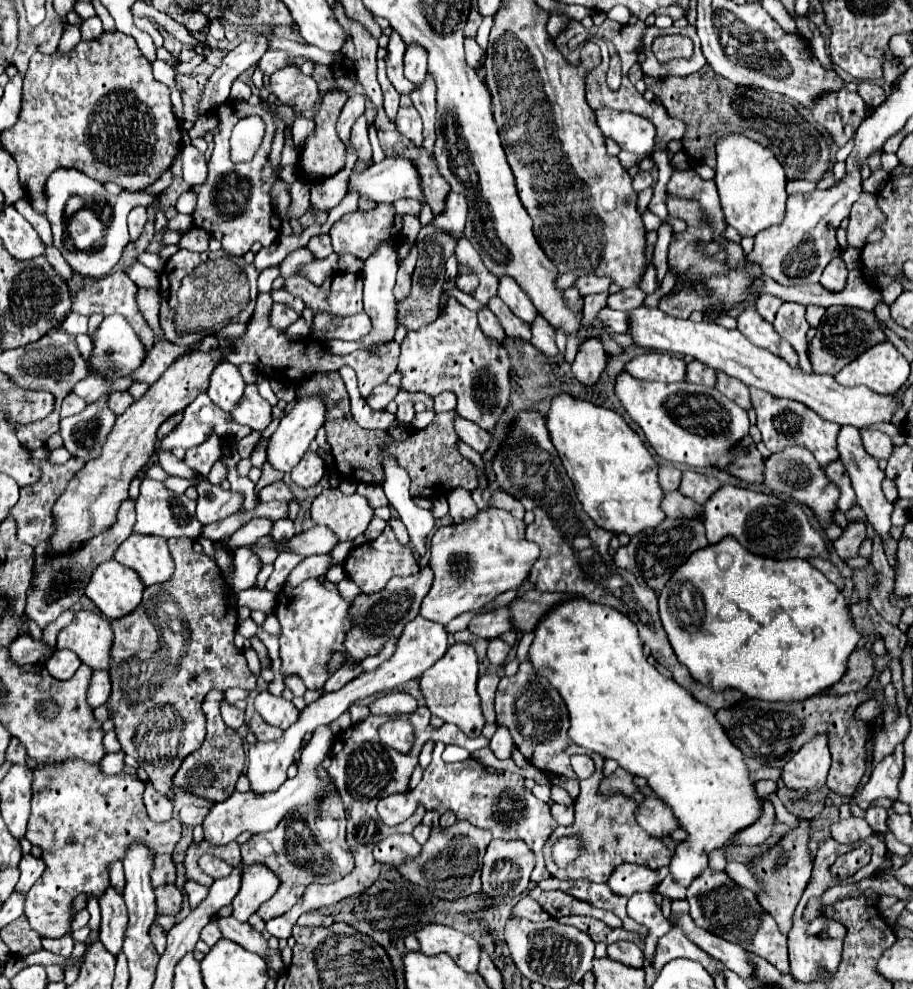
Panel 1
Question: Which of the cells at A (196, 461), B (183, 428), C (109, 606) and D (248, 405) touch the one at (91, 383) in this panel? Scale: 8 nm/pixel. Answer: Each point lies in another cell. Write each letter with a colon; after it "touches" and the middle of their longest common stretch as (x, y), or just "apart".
A: apart
B: apart
C: apart
D: apart

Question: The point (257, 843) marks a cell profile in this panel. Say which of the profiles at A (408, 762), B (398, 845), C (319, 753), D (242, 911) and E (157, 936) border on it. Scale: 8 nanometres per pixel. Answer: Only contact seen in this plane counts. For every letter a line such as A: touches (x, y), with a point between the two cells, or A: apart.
A: touches (306, 891)
B: apart
C: touches (293, 810)
D: touches (274, 874)
E: apart

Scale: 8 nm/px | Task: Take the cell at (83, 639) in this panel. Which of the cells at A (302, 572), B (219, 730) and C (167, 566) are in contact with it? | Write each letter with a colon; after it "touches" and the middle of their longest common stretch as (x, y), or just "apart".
A: apart
B: apart
C: apart

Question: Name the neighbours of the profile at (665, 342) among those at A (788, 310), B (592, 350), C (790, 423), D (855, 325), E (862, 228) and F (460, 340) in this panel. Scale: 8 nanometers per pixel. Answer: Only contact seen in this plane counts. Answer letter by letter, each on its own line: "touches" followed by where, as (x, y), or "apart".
A: touches (804, 371)
B: apart
C: touches (798, 402)
D: touches (824, 373)
E: apart
F: apart

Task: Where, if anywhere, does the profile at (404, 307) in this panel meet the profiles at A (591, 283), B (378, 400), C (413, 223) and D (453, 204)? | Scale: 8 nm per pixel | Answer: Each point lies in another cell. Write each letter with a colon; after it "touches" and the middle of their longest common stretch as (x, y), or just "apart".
A: apart
B: apart
C: touches (417, 234)
D: touches (444, 232)

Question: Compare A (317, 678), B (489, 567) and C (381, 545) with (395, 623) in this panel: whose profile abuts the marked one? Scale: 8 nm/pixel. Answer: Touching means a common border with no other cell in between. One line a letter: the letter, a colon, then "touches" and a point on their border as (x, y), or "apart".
A: touches (347, 630)
B: touches (429, 588)
C: touches (389, 579)

